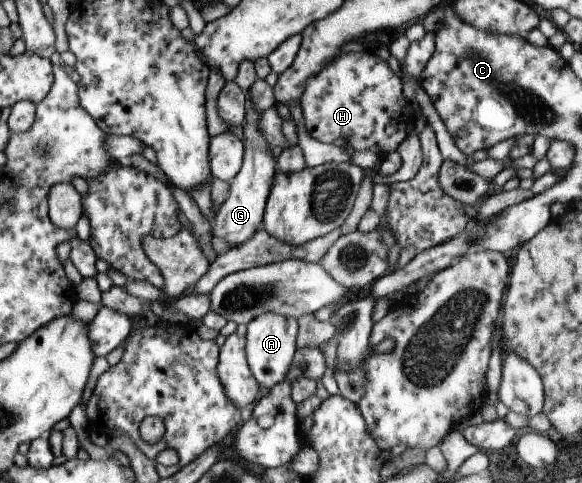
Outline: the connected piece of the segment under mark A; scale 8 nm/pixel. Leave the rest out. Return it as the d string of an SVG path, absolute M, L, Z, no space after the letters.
M265 312L249 320L245 327L246 362L260 387L271 389L275 384L283 381L292 362L296 350L297 322L292 317L285 317L275 312Z

